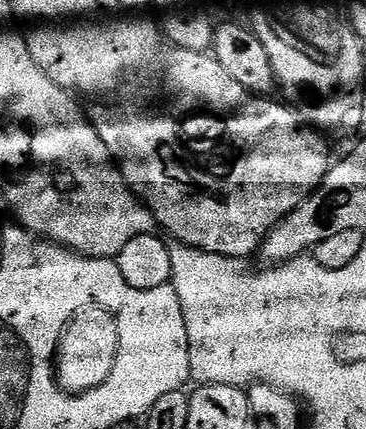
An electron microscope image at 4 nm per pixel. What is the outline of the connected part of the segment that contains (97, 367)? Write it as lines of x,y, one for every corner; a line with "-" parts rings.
98,307
83,309
65,327
55,353
55,379
60,389
78,395
101,387
115,366
118,346
119,332
115,318
107,310

